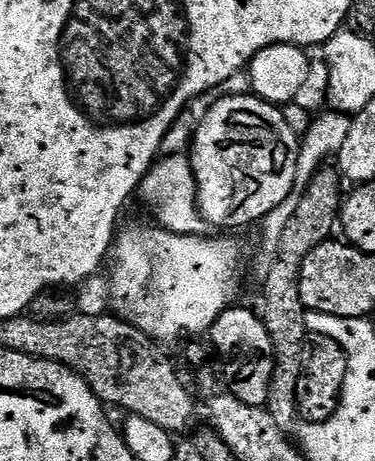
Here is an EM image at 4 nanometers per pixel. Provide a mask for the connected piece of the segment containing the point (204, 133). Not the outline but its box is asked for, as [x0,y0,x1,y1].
[190,94,301,230]

